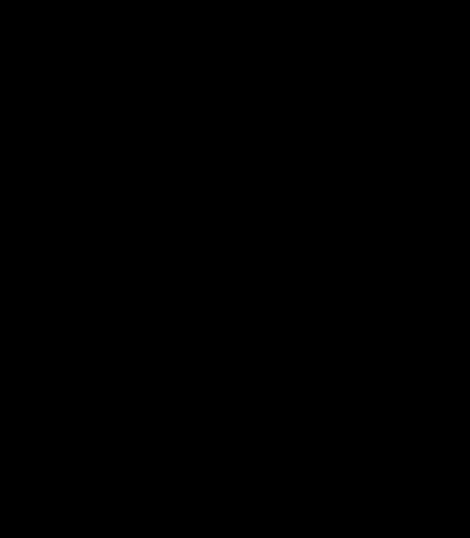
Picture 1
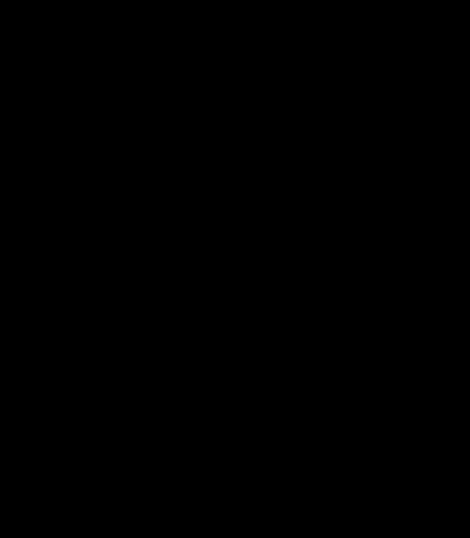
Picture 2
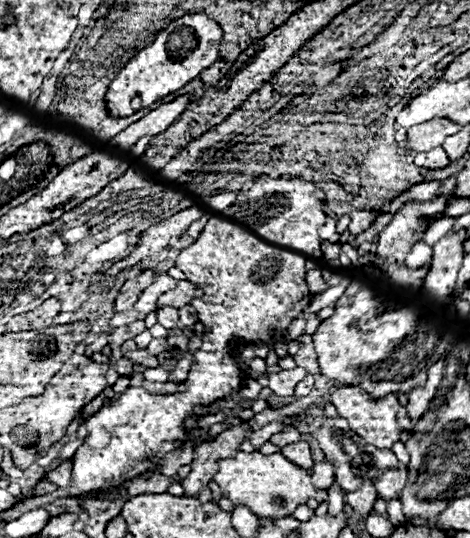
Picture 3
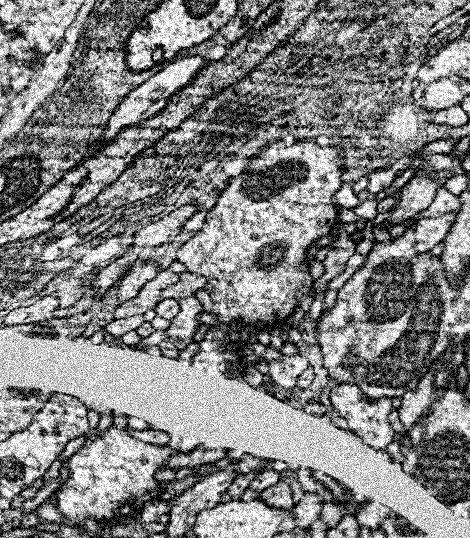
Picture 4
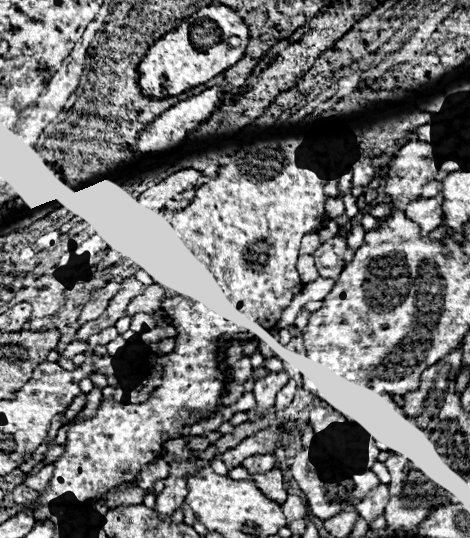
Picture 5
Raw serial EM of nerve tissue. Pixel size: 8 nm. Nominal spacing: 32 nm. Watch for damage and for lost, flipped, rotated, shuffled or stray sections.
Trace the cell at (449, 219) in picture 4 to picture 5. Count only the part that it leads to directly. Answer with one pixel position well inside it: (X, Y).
(428, 214)

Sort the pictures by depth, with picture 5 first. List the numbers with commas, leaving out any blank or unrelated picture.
5, 3, 4

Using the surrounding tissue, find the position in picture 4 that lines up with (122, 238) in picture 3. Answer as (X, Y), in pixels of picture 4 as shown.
(119, 239)

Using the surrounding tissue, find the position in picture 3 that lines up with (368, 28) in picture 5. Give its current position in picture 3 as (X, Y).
(346, 23)

